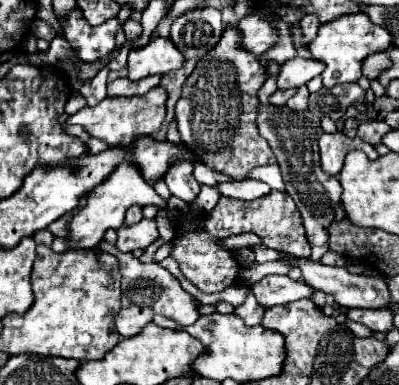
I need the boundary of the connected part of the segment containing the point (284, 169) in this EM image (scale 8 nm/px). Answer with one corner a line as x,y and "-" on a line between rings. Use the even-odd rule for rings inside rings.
257,105
257,129
259,135
271,145
277,163
281,167
281,175
285,181
285,189
295,201
303,225
307,229
307,237
311,243
311,259
321,259
327,253
327,241
329,241
329,225
335,217
335,209
341,199
341,185
339,181
325,173
319,163
319,147
317,139
321,137
321,125
319,119
313,117
309,111
291,111
289,107
275,107
275,105

